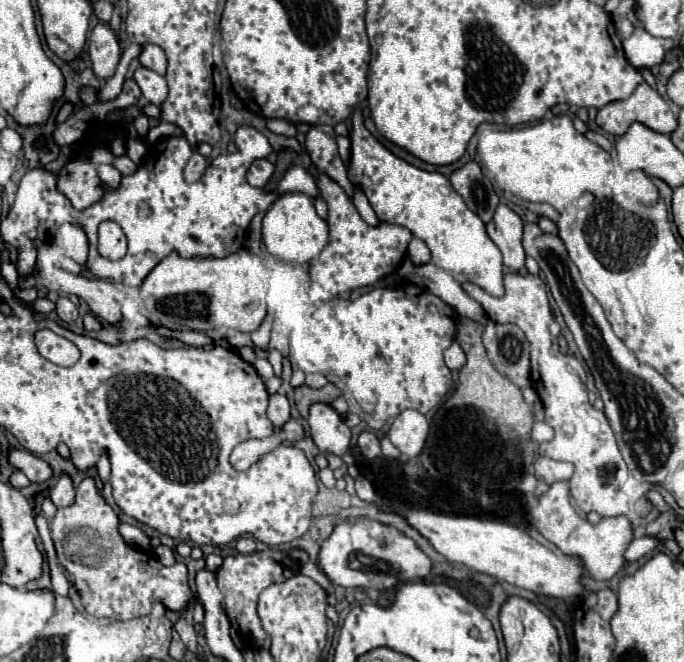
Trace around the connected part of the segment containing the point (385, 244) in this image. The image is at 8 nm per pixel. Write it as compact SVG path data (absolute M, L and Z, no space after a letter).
M318 174L318 190L320 198L324 198L328 206L328 226L330 238L326 248L312 260L310 264L310 300L330 300L336 294L350 292L360 286L370 286L378 278L390 274L400 260L406 256L406 246L412 238L412 232L404 226L380 222L380 226L368 226L352 200L344 194L344 190L332 182L326 174Z

